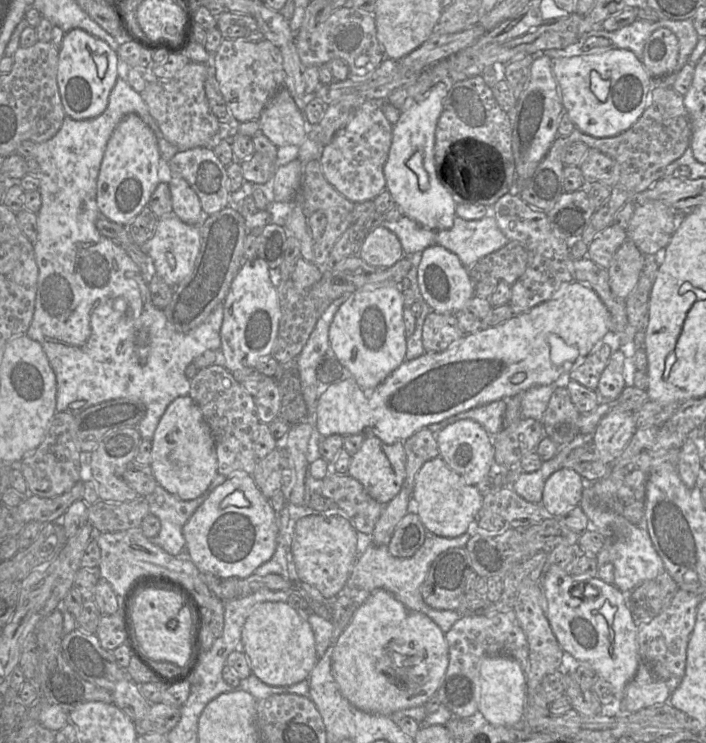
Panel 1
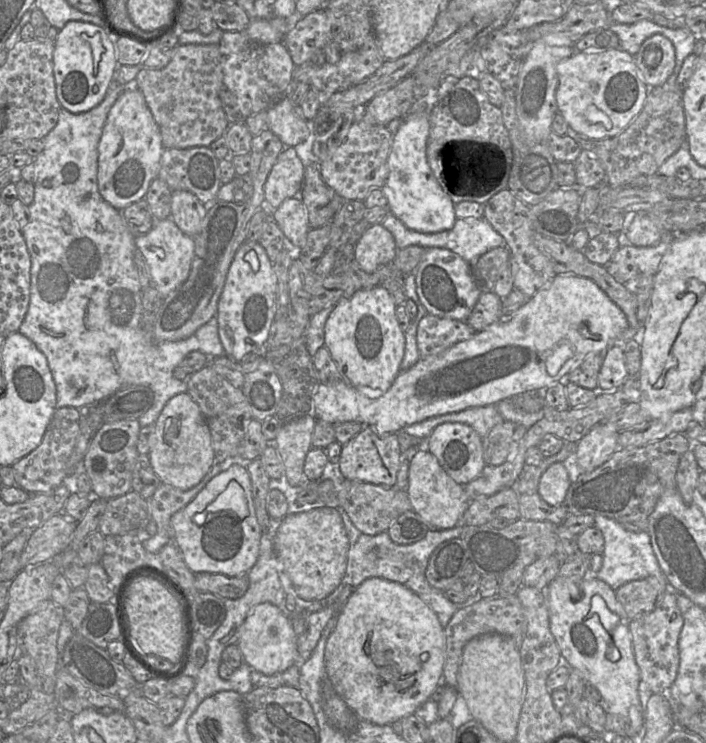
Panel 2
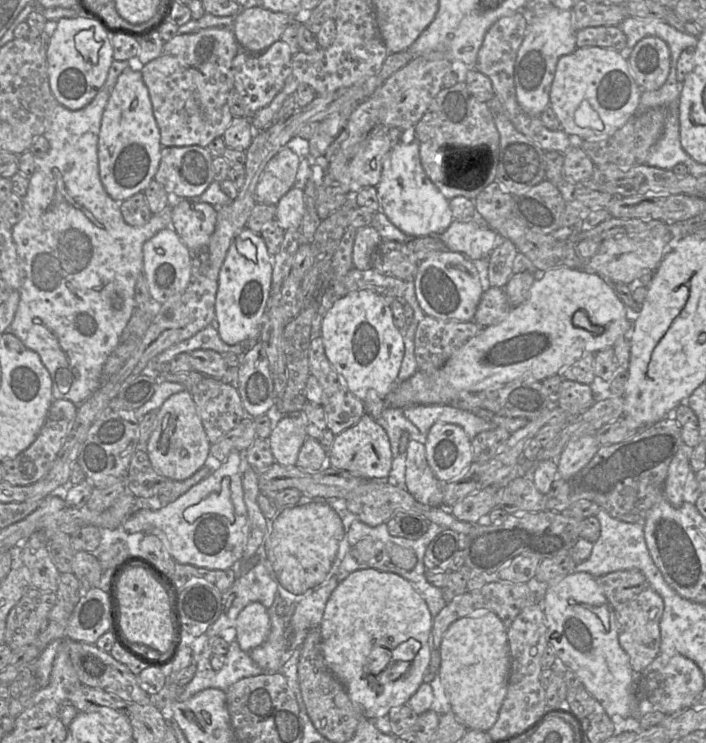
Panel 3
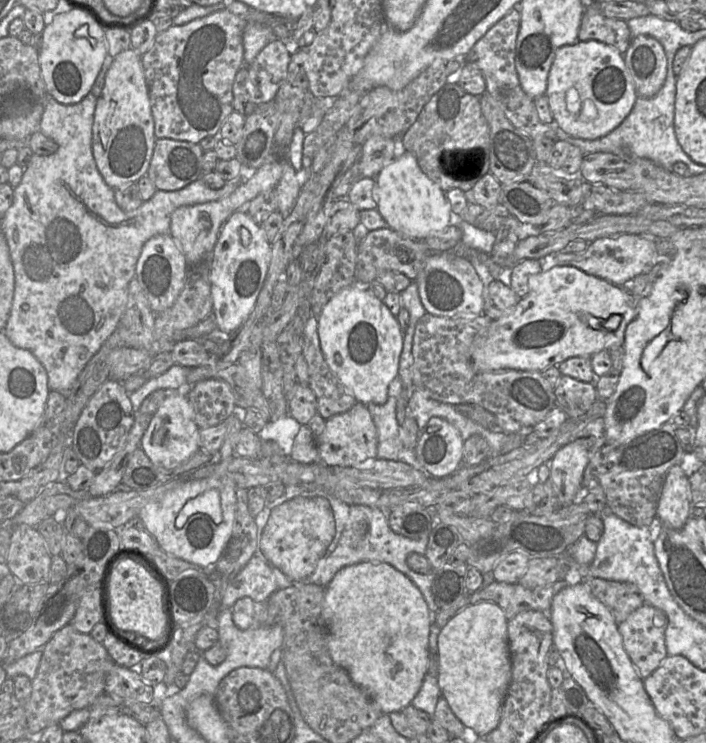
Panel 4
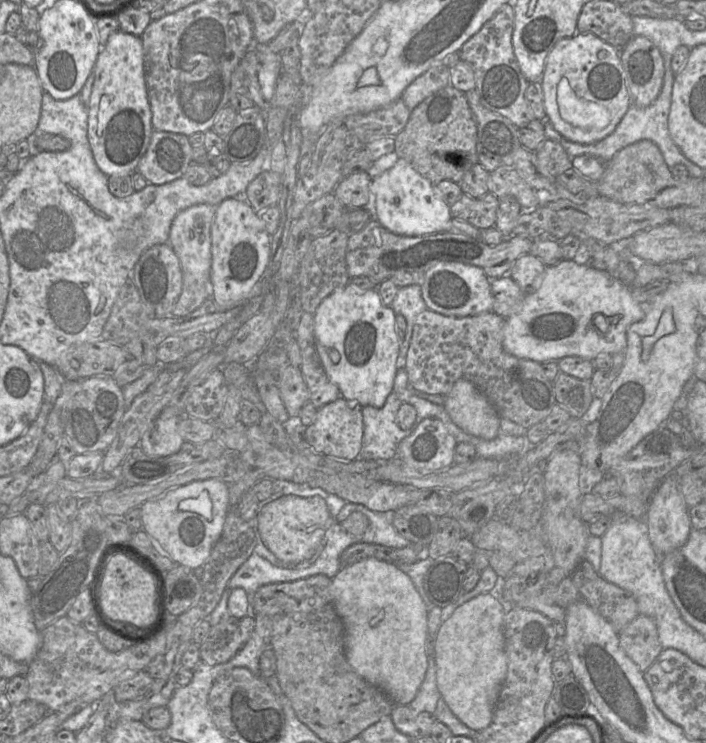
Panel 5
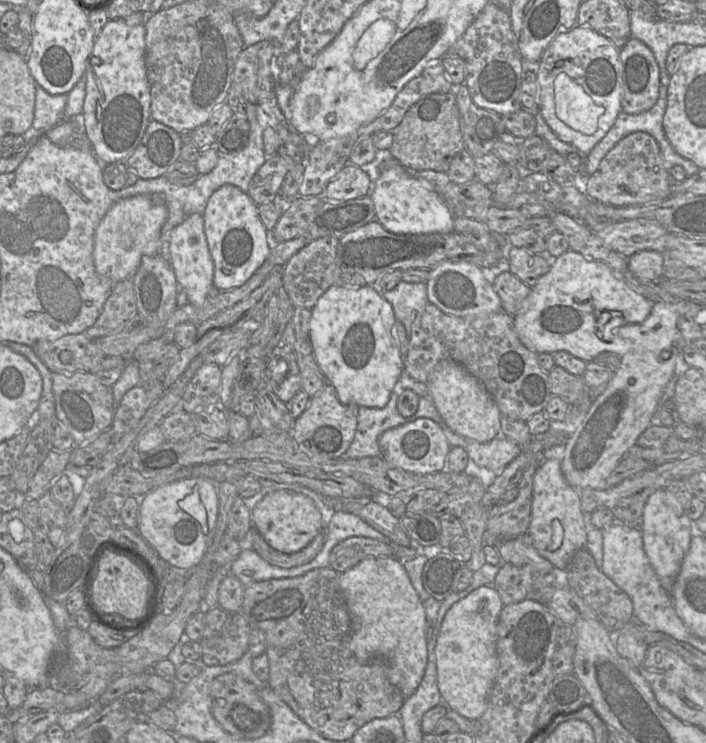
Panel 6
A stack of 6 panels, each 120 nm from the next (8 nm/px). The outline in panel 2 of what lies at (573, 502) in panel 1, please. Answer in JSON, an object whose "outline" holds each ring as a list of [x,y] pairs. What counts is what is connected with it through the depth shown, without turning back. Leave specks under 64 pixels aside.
{"outline":[[[562,463],[551,465],[541,476],[538,493],[551,506],[562,505],[571,485],[569,474]]]}

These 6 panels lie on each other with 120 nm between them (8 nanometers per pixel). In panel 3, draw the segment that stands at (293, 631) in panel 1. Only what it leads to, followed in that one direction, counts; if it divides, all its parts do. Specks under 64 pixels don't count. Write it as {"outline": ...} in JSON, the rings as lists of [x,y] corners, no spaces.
{"outline":[[[259,602],[247,605],[236,620],[236,641],[245,652],[262,645],[270,633],[270,618],[267,608]]]}

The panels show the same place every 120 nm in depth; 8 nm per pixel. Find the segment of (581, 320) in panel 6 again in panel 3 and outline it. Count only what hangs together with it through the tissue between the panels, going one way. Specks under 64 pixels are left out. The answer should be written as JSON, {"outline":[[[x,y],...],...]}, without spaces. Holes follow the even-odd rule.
{"outline":[[[559,267],[543,272],[540,279],[534,279],[527,299],[500,322],[482,328],[480,332],[458,348],[446,363],[434,374],[418,370],[409,379],[397,383],[386,397],[379,397],[370,389],[363,400],[366,413],[378,422],[386,407],[405,408],[414,404],[450,405],[460,393],[476,393],[488,388],[500,388],[512,381],[542,381],[547,377],[562,373],[569,365],[586,357],[596,357],[603,351],[613,351],[635,327],[636,319],[625,309],[613,285],[604,277],[584,269]],[[584,310],[589,314],[589,333],[579,329],[575,314]]]}

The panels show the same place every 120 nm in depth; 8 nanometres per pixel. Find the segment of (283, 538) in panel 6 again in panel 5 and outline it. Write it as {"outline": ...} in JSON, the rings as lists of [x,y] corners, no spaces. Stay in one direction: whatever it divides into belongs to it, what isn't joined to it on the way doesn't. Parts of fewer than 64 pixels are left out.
{"outline":[[[285,495],[266,504],[258,517],[258,533],[264,546],[282,562],[283,568],[304,569],[312,565],[312,556],[318,548],[326,544],[326,534],[334,518],[331,516],[325,500],[320,496],[300,497]]]}

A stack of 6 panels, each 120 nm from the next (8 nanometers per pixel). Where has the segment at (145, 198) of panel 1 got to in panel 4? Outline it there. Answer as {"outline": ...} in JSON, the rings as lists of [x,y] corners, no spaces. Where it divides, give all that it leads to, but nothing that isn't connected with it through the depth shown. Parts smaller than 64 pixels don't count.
{"outline":[[[133,48],[120,52],[106,73],[104,87],[97,99],[92,129],[92,151],[97,168],[107,185],[115,189],[131,182],[137,182],[147,175],[155,145],[155,126],[151,112],[148,86],[142,57]]]}

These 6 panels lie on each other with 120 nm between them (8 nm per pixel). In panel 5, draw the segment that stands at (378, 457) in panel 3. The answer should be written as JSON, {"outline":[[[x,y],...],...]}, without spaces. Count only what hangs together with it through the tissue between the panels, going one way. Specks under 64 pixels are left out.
{"outline":[[[342,396],[317,409],[314,422],[303,431],[304,442],[316,453],[341,459],[358,458],[362,447],[362,406]]]}

